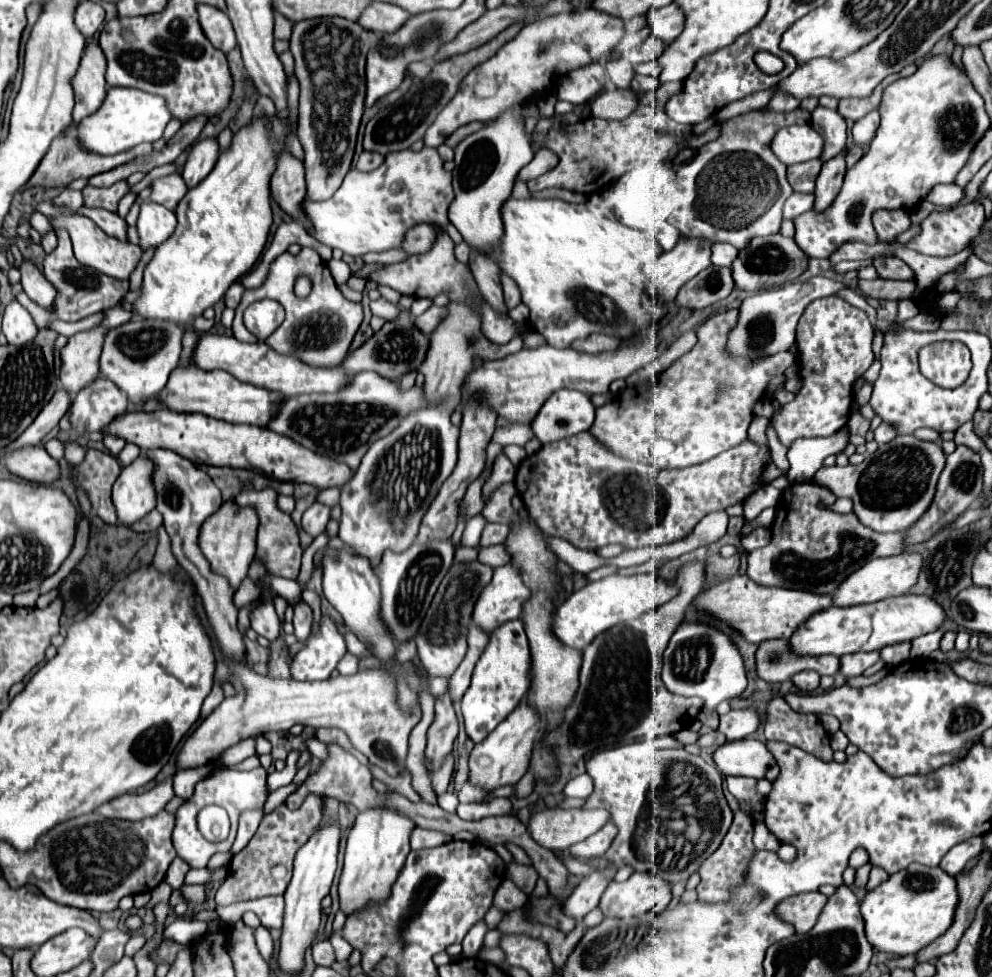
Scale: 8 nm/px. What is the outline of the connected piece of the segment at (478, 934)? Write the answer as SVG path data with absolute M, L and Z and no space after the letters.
M478 920L466 936L462 940L462 956L464 958L474 958L478 954L478 950L482 948L482 942L484 942L484 936L490 932L488 924L484 920Z

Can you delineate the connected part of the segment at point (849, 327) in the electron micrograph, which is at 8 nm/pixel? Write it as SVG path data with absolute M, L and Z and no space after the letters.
M838 296L814 300L806 308L796 332L804 386L794 402L780 406L770 418L778 440L786 448L798 438L824 438L846 426L850 418L852 384L856 376L862 376L874 362L872 336L874 328L868 314Z

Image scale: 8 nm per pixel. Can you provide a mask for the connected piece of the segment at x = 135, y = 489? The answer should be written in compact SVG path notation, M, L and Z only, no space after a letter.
M140 454L130 466L122 470L114 484L112 502L116 506L118 522L124 526L132 526L156 508L150 466L152 462Z

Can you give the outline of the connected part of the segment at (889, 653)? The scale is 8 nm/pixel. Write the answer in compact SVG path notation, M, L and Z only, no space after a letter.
M902 642L902 644L892 644L880 650L880 658L886 664L902 664L910 658L910 642Z

